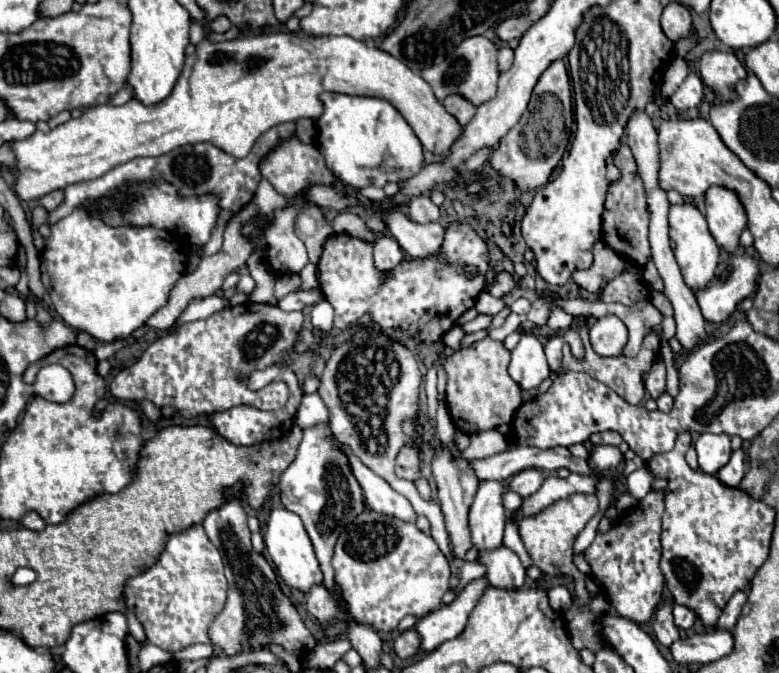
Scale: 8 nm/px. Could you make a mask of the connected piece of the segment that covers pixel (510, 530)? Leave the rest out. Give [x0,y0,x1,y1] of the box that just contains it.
[502,520,532,568]

